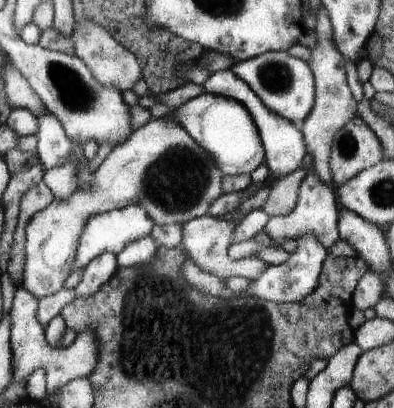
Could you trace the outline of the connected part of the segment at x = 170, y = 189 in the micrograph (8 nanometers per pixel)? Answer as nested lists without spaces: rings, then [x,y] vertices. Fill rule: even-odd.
[[[169,114],[157,115],[149,124],[138,128],[131,140],[112,150],[106,161],[95,171],[97,182],[92,192],[82,189],[75,192],[68,202],[54,200],[50,207],[37,213],[27,229],[27,268],[23,287],[39,300],[46,299],[62,291],[73,272],[79,245],[85,225],[94,214],[116,211],[132,204],[147,207],[154,221],[164,224],[187,224],[208,215],[217,199],[225,193],[224,182],[227,176],[218,160],[206,149],[176,118]]]

